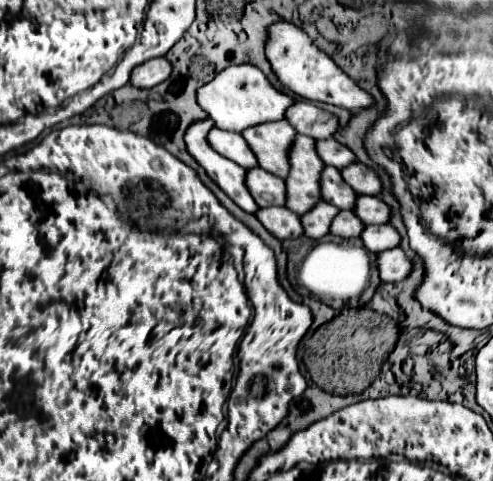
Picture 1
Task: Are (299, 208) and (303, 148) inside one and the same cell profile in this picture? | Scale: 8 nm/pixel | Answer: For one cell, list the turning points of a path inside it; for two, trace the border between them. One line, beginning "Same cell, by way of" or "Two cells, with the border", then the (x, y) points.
Same cell, by way of (308, 178)

